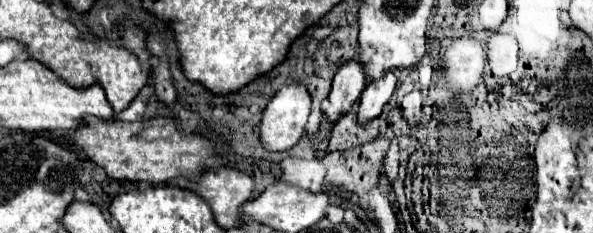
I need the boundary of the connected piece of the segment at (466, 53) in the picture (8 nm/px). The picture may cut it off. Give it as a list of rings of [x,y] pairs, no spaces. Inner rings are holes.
[[[458,40],[446,52],[446,80],[454,94],[472,92],[486,66],[486,50],[476,40]]]

